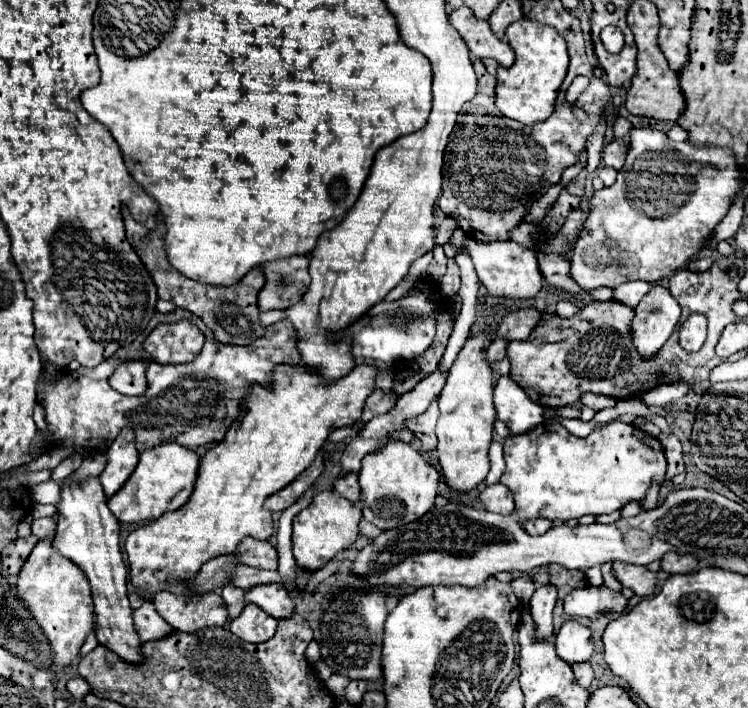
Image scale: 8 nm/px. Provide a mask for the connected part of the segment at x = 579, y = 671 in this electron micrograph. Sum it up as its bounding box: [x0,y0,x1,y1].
[571,662,593,688]

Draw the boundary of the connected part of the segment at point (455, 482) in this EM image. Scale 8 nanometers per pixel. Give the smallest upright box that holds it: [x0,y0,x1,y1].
[437,330,493,494]

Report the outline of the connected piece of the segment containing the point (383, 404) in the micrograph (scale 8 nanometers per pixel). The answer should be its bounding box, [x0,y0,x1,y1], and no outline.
[361,388,397,422]

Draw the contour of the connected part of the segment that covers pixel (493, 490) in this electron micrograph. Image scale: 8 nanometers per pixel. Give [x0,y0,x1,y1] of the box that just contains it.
[479,484,515,514]

